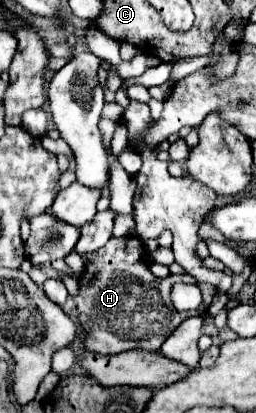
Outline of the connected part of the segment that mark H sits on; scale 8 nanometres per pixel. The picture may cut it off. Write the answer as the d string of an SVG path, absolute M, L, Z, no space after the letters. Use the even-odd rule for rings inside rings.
M112 237L102 249L98 249L96 253L90 253L84 257L84 273L80 277L80 293L78 297L74 297L76 305L78 305L78 321L84 329L84 345L88 351L96 351L102 355L114 355L120 351L128 351L128 349L146 349L146 351L158 351L160 345L166 341L166 337L190 315L198 315L198 311L188 311L188 313L178 313L172 307L170 301L170 289L174 283L196 283L194 277L190 277L188 273L184 275L168 275L166 279L158 279L150 273L148 269L148 259L144 253L144 245L142 239L138 237ZM112 327L142 327L142 339L134 341L134 339L122 339L120 335L116 335L112 331Z

